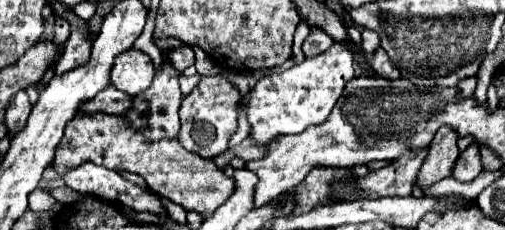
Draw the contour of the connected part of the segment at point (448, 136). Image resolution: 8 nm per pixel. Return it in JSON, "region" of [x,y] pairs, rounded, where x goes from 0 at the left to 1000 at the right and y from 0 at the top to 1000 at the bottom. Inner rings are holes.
{"region":[[[877,543],[861,604],[853,613],[853,657],[830,743],[830,778],[826,804],[850,813],[853,796],[881,778],[893,761],[893,735],[901,717],[901,691],[909,683],[909,648],[905,648],[905,578],[897,552]]]}

